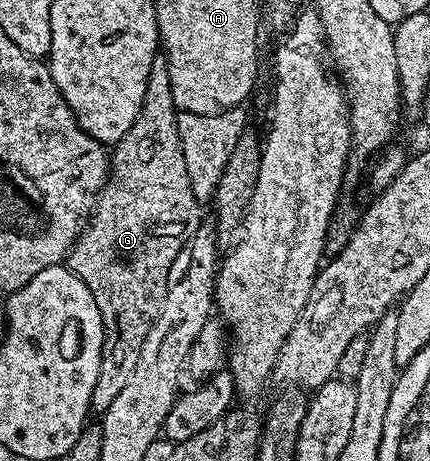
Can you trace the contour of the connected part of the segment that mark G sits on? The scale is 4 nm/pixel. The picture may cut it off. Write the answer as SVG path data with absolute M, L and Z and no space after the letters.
M158 55L150 67L150 79L146 79L146 99L142 99L138 119L134 119L130 131L126 131L111 150L108 179L96 196L90 220L66 258L68 268L82 279L82 283L86 283L86 287L90 287L90 295L94 295L94 303L98 303L104 324L102 365L98 367L98 383L94 383L92 396L91 412L96 415L103 415L110 403L118 399L118 391L130 383L142 343L162 307L162 299L166 299L170 267L183 245L187 245L188 238L202 224L202 203L190 187L190 175L186 175L186 159L178 139L177 112L174 95L170 91L168 60Z

